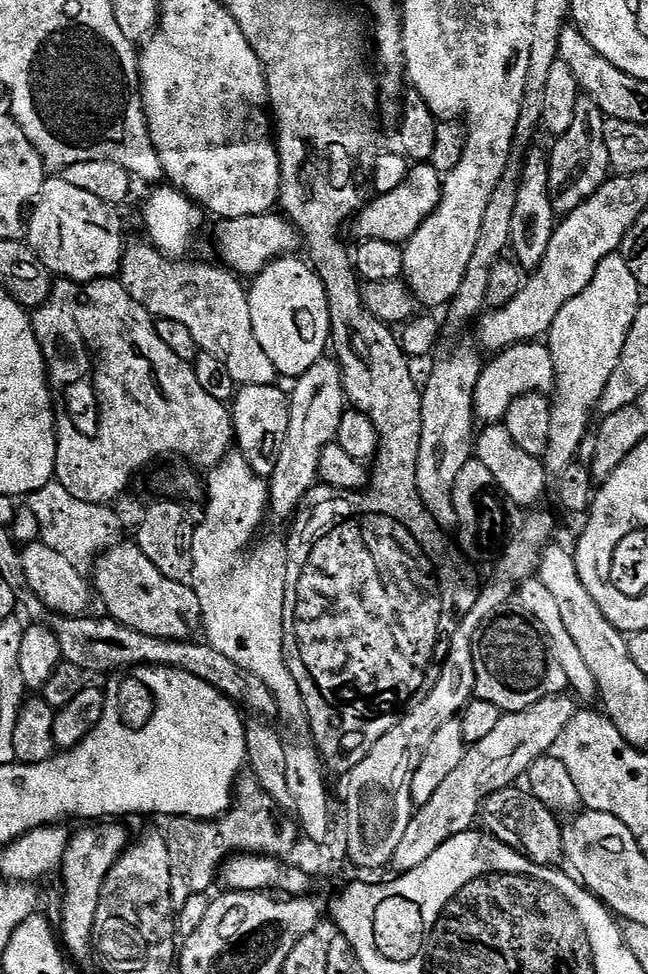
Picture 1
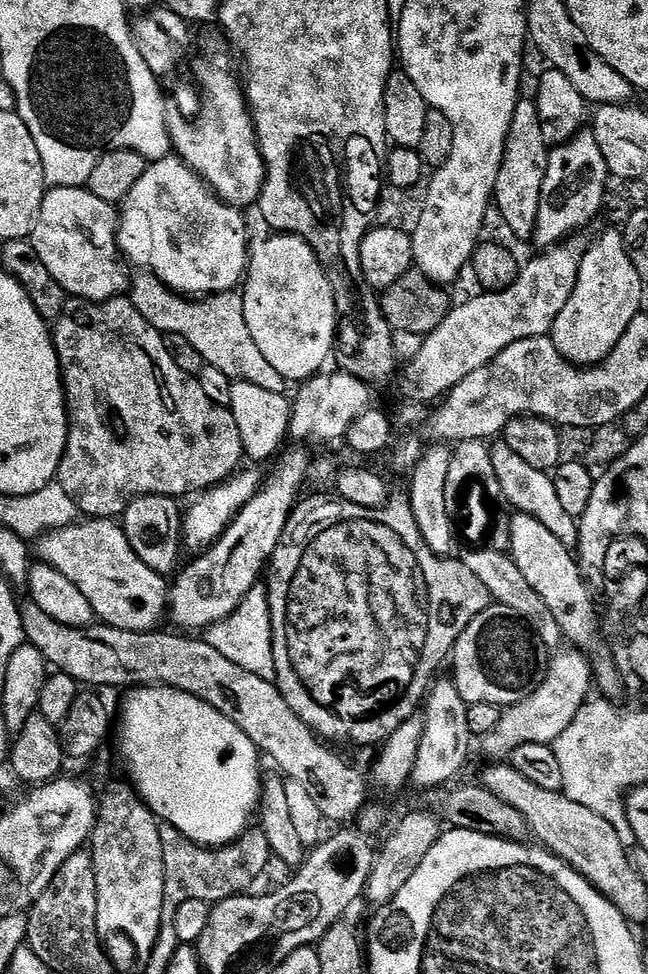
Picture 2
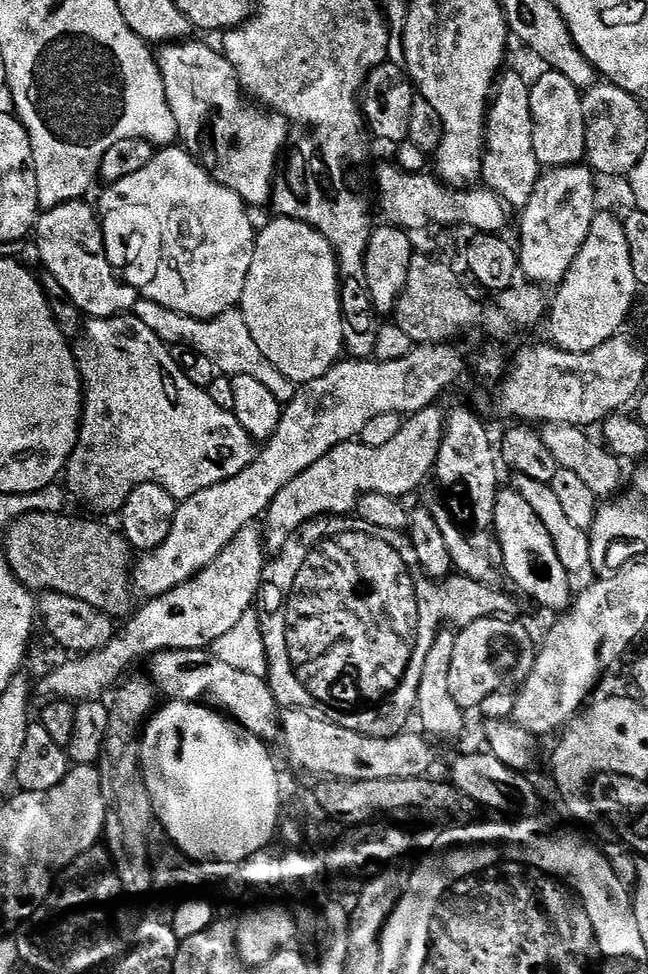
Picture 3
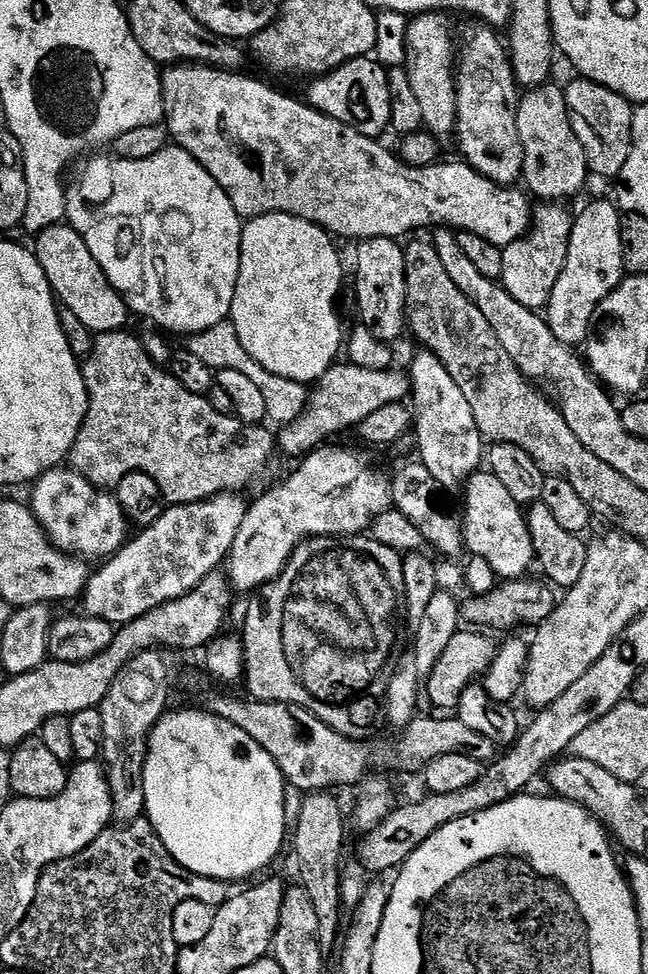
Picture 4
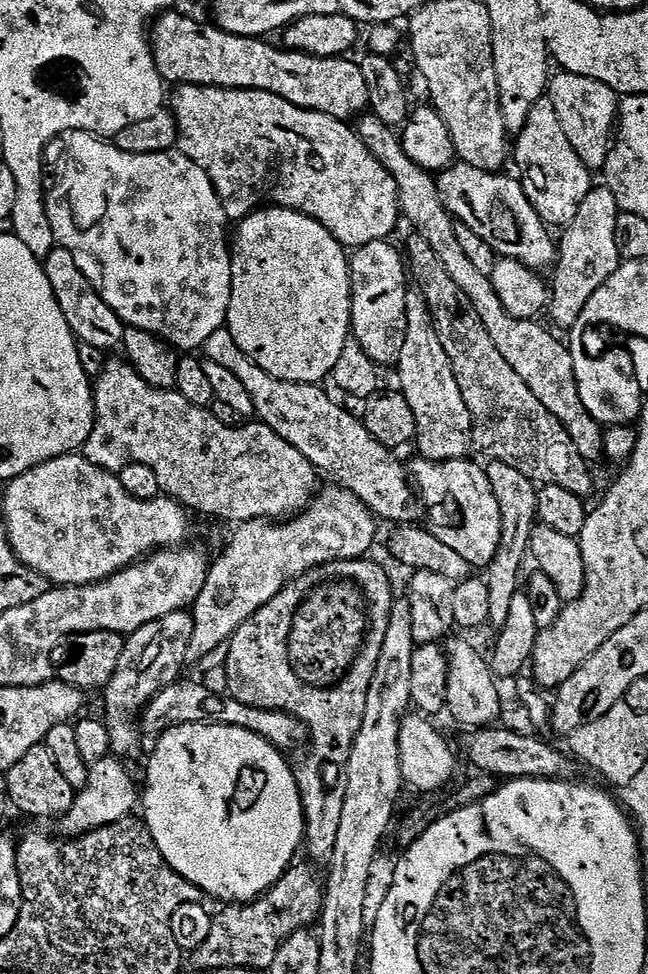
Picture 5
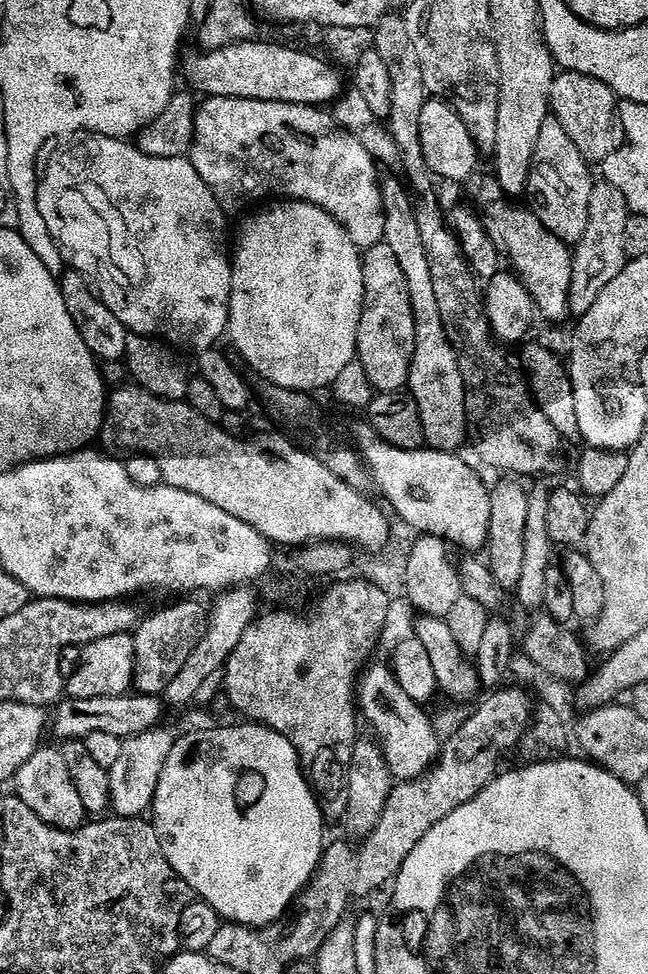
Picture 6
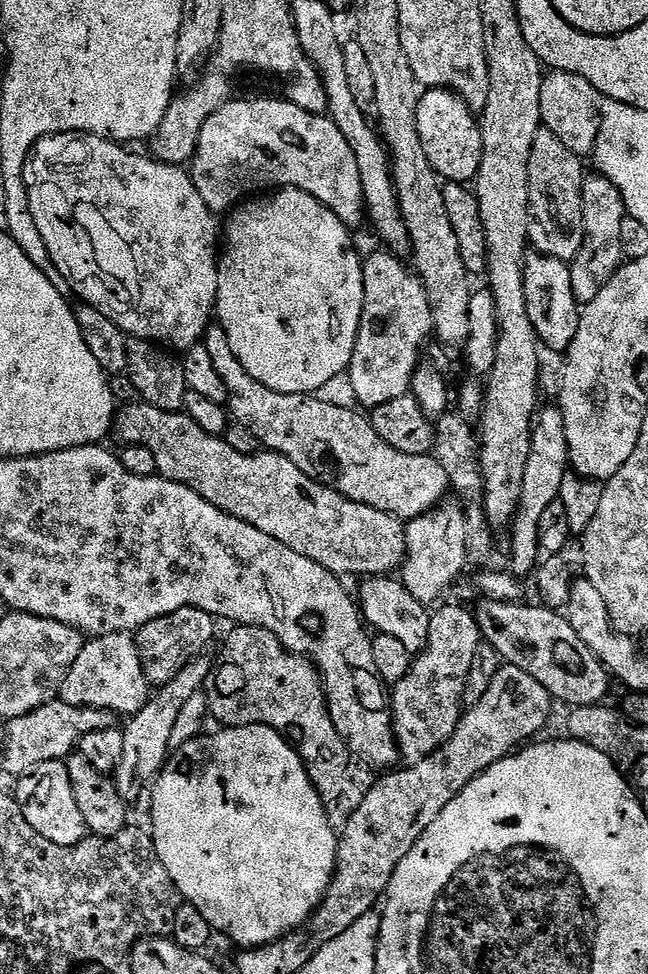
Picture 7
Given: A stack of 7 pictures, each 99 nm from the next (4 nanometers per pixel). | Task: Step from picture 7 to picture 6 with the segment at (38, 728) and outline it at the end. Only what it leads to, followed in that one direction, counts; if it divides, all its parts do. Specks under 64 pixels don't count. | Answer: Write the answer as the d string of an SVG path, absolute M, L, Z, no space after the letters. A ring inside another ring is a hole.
M125 694L123 696L107 696L106 698L64 698L55 705L50 716L50 728L60 735L61 741L84 740L94 734L113 735L125 741L129 736L137 736L149 729L157 727L164 716L166 704L156 694Z

